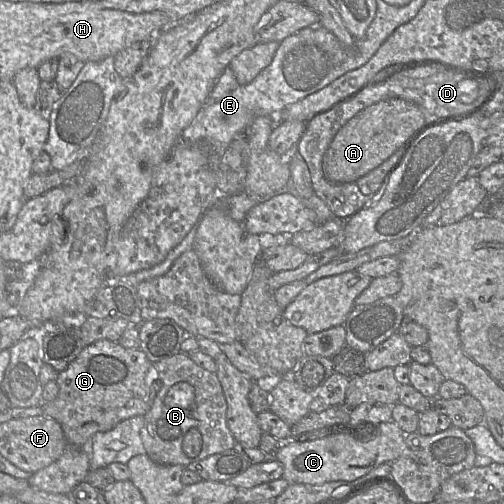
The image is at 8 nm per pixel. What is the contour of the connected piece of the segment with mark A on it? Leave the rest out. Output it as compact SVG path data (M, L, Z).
M404 99L382 100L365 108L350 119L332 140L323 158L325 177L333 183L356 182L404 147L425 122L420 107Z

